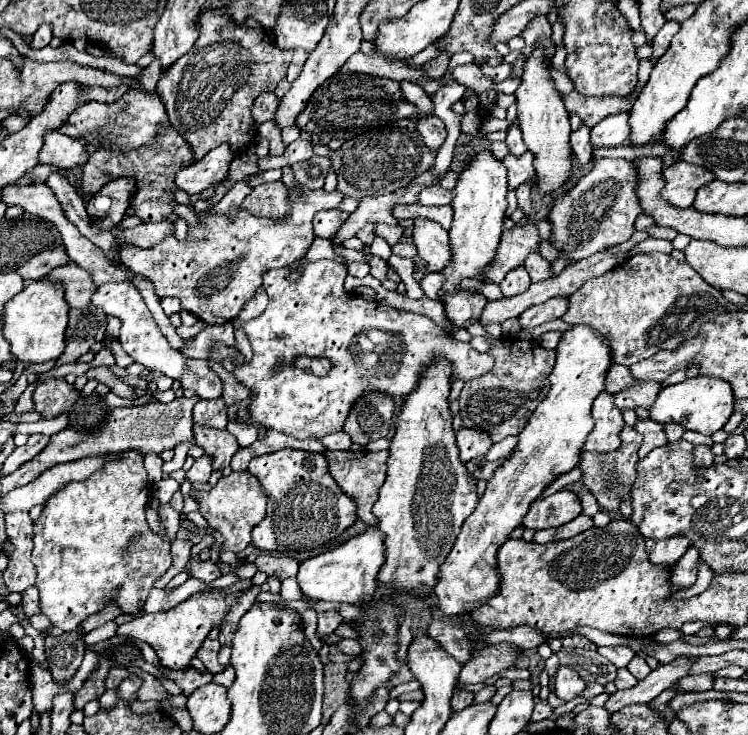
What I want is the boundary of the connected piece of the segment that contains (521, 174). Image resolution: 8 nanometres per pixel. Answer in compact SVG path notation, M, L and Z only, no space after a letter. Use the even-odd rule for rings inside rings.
M526 151L524 155L516 157L516 155L506 155L502 161L508 169L508 187L516 189L518 185L530 181L534 177L534 153Z

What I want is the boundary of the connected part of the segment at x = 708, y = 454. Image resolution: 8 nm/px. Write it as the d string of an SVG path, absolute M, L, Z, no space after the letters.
M706 445L694 447L694 467L696 469L708 469L714 465L714 453Z

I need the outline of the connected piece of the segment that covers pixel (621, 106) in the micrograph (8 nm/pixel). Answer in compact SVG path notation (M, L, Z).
M578 91L566 95L566 111L576 113L588 127L596 125L612 113L630 111L630 107L632 103L628 103L624 97L586 97Z

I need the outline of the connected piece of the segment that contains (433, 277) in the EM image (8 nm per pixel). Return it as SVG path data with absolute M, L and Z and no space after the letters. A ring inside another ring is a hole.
M442 271L433 272L423 277L420 286L427 297L443 302L442 299L438 296L438 291L441 288L444 280L445 278Z

